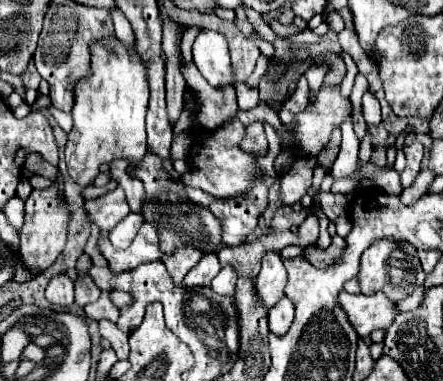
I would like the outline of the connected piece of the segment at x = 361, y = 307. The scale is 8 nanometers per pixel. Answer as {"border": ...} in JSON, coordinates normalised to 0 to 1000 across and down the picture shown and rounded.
{"border":[[[772,764],[767,801],[817,890],[835,885],[849,864],[876,864],[903,822],[894,806],[898,790],[876,785],[867,764],[849,764],[844,774],[790,774]]]}

